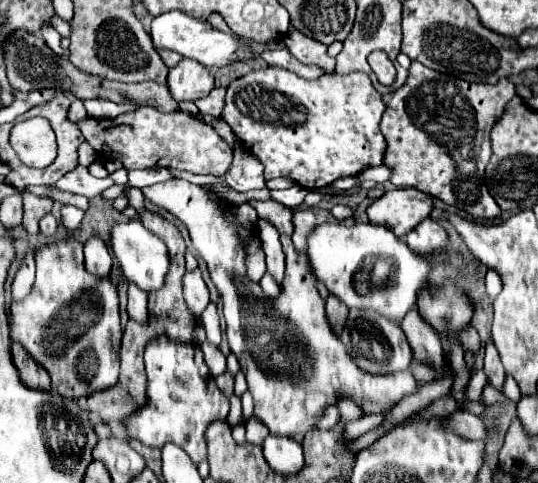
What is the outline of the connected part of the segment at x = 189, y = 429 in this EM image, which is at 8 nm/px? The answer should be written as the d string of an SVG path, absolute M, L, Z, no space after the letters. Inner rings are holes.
M166 335L148 341L144 351L144 365L148 375L146 403L142 409L122 421L128 439L140 441L146 447L162 449L166 443L182 447L198 465L204 461L204 431L210 421L224 421L228 417L228 399L216 387L210 369L204 363L202 351L196 345L184 345Z

